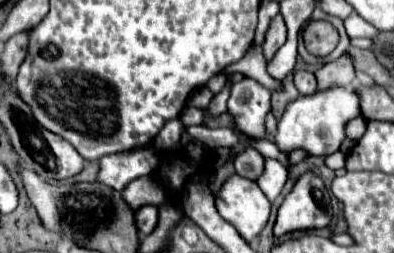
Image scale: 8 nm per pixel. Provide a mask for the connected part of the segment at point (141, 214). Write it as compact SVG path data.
M142 206L136 210L134 218L138 218L138 232L140 234L150 234L158 222L158 208L156 206Z

